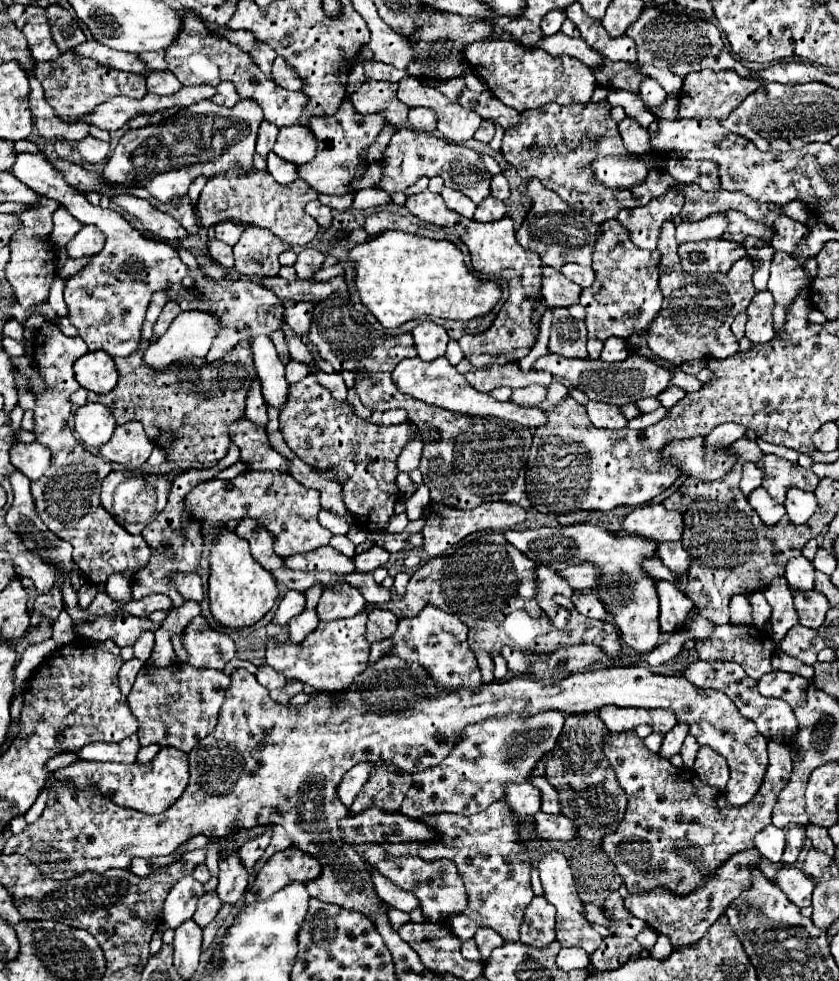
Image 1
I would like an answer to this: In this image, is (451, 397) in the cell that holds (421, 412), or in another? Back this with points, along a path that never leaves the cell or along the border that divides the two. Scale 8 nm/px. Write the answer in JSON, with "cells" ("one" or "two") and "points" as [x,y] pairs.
{"cells":"two","points":[[391,372],[398,391],[428,403],[428,405],[472,417],[497,417],[509,422],[519,423],[525,427]]}

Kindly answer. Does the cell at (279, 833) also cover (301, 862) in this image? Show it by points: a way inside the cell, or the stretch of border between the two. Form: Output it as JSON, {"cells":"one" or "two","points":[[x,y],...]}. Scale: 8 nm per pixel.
{"cells":"two","points":[[256,873],[259,872],[263,864],[272,855],[275,855],[278,851],[285,851],[295,847]]}

